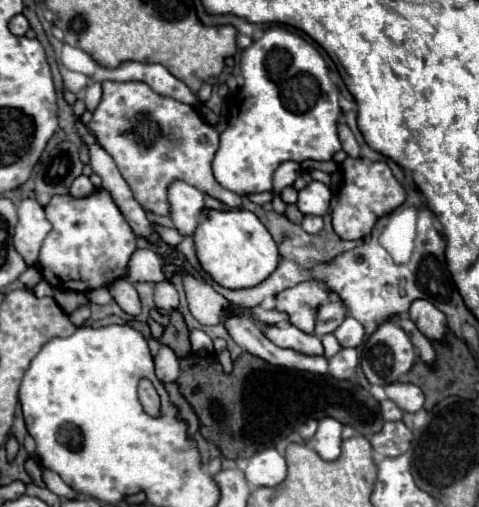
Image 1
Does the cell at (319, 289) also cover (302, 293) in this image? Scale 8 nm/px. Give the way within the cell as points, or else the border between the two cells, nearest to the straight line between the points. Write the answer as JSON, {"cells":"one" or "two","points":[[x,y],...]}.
{"cells":"one","points":[[311,296]]}

